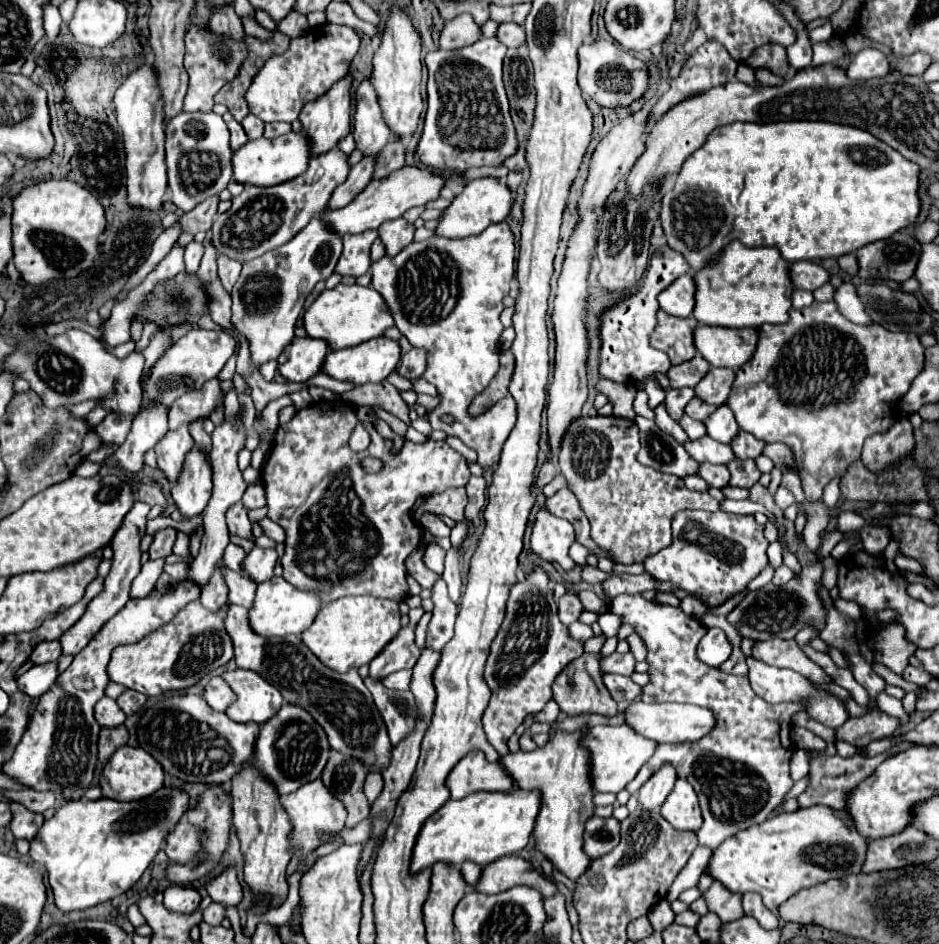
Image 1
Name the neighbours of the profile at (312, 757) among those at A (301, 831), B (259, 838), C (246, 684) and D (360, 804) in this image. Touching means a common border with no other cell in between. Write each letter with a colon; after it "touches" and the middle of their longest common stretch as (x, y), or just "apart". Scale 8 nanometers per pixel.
A: touches (300, 786)
B: touches (266, 776)
C: touches (273, 715)
D: touches (326, 763)

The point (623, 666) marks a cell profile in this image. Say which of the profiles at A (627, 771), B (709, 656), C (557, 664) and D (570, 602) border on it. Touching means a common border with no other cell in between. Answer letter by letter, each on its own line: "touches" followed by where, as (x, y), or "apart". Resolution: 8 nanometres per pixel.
A: apart
B: apart
C: apart
D: apart

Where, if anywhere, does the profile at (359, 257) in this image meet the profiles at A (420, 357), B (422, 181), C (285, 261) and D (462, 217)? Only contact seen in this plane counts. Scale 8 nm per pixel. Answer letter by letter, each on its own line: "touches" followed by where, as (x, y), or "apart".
A: apart
B: touches (360, 232)
C: touches (340, 254)
D: apart

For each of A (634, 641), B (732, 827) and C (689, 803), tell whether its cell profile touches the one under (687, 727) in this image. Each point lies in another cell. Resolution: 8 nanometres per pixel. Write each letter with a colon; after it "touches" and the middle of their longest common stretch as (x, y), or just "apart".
A: apart
B: touches (685, 703)
C: apart

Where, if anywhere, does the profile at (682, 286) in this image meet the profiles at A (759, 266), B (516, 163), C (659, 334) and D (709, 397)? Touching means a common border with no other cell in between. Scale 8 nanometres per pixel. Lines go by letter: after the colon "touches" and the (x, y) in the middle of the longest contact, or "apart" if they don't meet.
A: touches (694, 293)
B: apart
C: touches (674, 315)
D: apart

